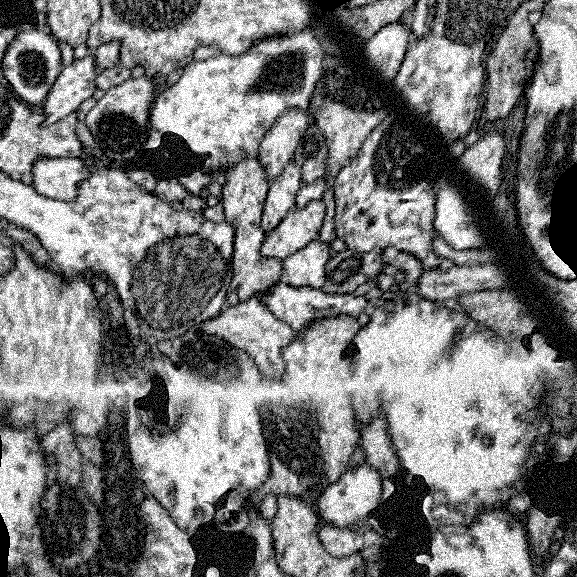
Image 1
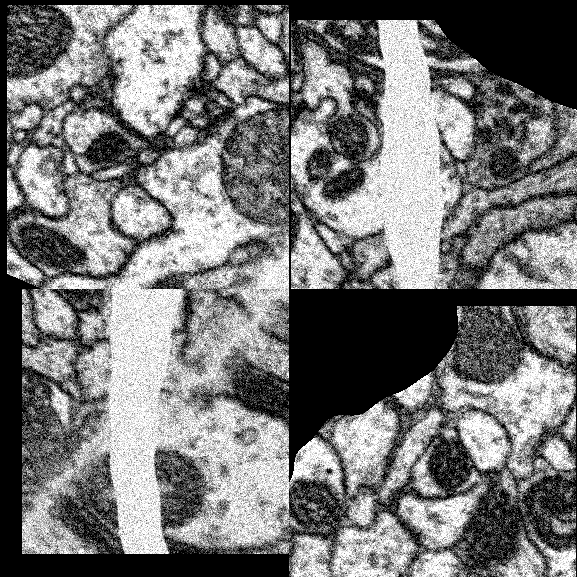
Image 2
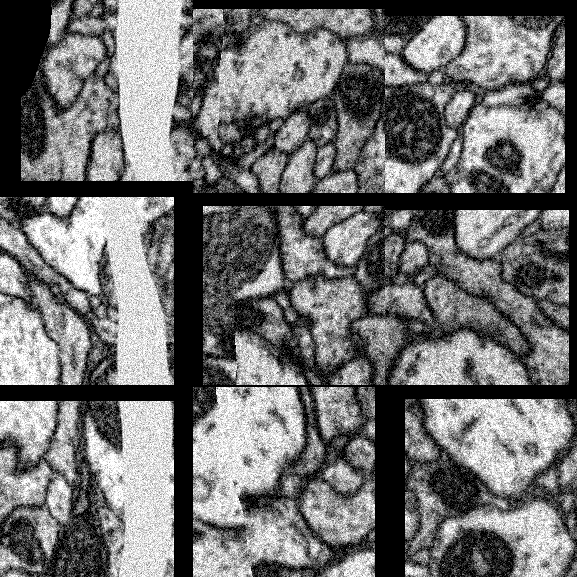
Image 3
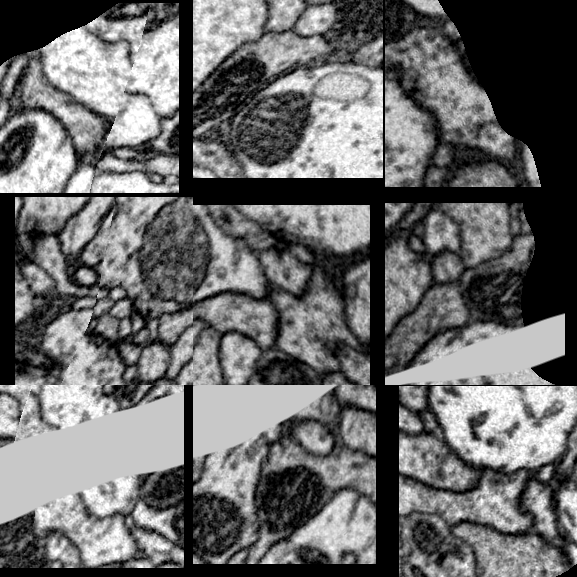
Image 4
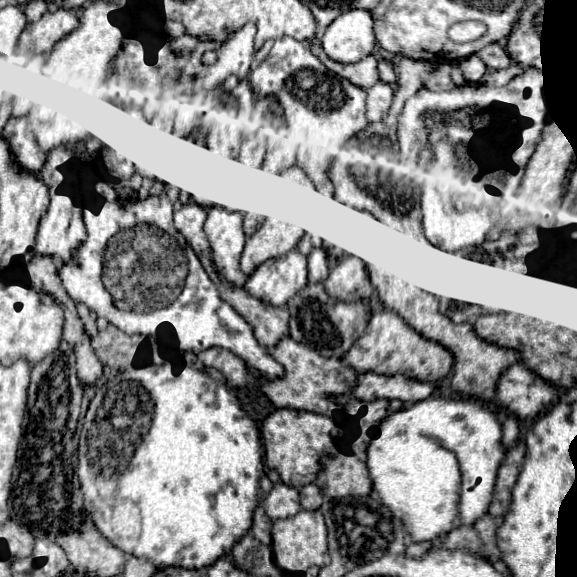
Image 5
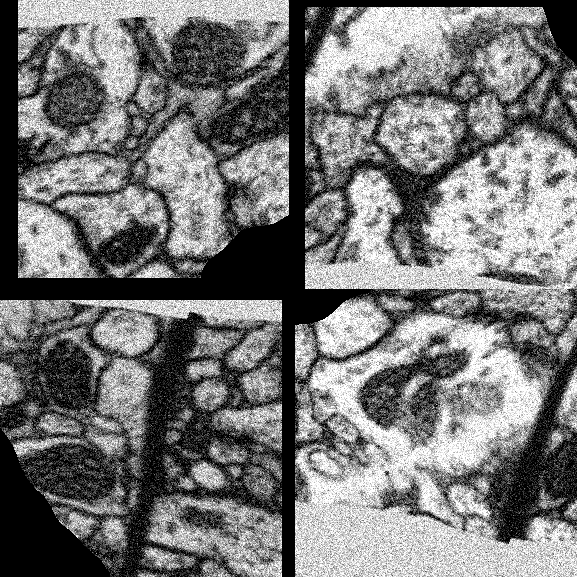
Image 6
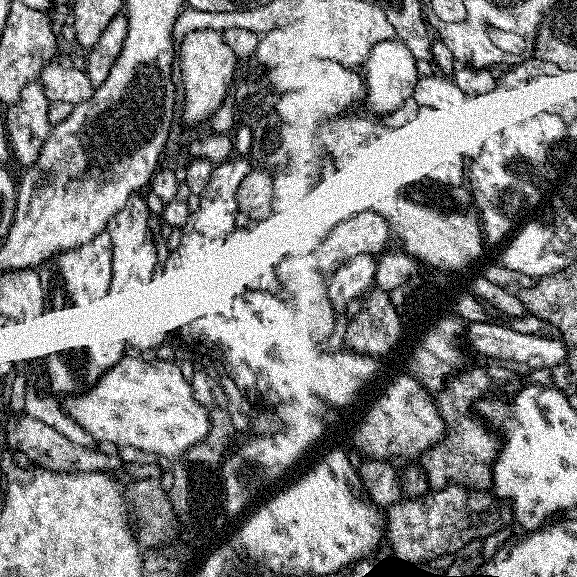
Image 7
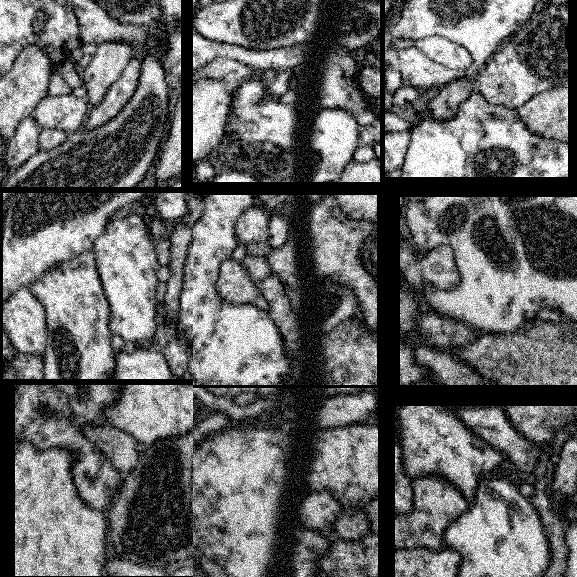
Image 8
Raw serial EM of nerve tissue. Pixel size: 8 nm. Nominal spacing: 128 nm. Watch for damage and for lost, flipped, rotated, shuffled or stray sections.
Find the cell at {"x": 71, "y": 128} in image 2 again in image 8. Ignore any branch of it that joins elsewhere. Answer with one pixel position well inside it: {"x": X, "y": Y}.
{"x": 62, "y": 113}

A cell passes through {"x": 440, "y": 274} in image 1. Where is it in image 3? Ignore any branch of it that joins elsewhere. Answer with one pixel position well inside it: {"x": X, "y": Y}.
{"x": 415, "y": 256}

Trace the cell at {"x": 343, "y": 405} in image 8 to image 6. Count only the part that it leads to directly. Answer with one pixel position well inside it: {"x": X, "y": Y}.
{"x": 97, "y": 42}

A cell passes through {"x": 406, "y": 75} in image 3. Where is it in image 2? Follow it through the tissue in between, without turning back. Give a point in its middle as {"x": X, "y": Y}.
{"x": 443, "y": 522}

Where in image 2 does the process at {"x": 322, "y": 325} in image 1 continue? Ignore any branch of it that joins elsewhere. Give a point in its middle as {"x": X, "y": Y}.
{"x": 216, "y": 324}

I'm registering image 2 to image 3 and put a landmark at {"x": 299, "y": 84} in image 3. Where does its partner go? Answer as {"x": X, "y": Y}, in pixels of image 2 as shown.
{"x": 185, "y": 23}

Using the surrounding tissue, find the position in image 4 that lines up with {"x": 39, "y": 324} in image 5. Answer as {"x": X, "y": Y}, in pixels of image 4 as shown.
{"x": 142, "y": 132}

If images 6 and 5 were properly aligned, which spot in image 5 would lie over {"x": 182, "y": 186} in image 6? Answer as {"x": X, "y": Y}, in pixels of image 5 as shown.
{"x": 20, "y": 326}

